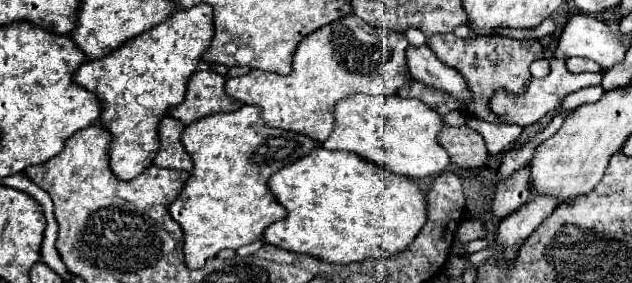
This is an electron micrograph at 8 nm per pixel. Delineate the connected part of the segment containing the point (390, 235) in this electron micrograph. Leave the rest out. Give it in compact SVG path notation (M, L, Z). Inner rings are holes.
M317 147L317 151L311 151L311 155L273 173L269 177L269 187L275 199L287 209L287 217L273 223L263 233L263 241L295 253L317 255L329 263L391 257L397 251L403 251L427 221L427 193L413 179L393 175L387 167L371 163L349 151L329 151L325 147Z

